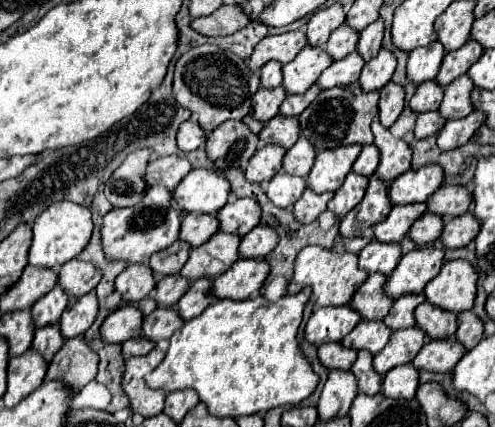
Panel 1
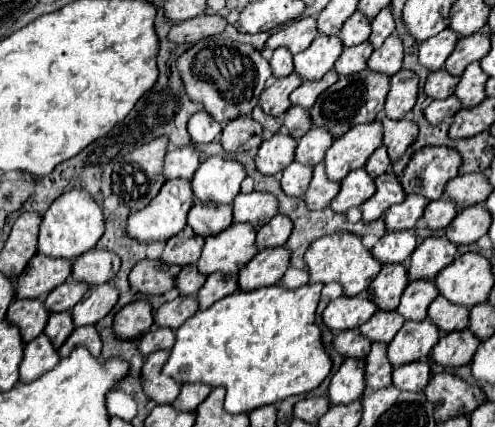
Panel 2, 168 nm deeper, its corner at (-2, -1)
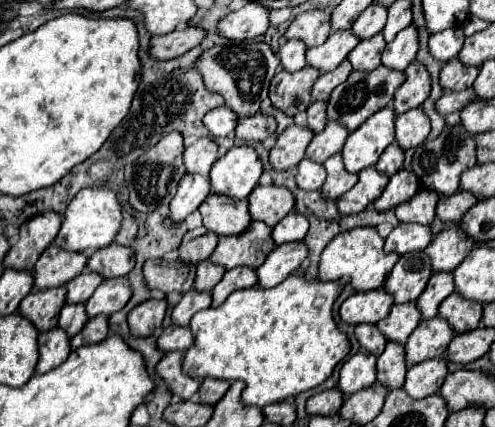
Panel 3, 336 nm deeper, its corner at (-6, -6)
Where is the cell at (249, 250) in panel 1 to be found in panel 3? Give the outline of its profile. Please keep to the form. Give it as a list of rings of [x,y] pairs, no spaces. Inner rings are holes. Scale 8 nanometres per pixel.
[[[291,211],[287,217],[283,217],[277,223],[277,227],[271,231],[273,233],[271,237],[273,237],[273,241],[277,245],[289,243],[289,241],[293,243],[293,241],[301,241],[305,237],[307,229],[309,229],[309,221],[305,219],[305,215]]]

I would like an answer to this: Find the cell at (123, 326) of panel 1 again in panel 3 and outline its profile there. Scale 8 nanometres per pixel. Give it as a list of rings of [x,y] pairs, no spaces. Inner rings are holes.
[[[149,299],[131,309],[127,315],[131,333],[135,337],[151,337],[157,329],[161,329],[165,309],[167,309],[167,299]]]

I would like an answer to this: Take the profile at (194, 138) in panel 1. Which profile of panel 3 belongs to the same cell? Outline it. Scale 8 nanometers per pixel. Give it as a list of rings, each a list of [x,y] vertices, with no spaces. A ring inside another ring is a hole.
[[[223,105],[223,107],[209,111],[203,117],[203,125],[211,133],[211,137],[227,137],[229,133],[233,133],[233,129],[237,125],[237,115]]]

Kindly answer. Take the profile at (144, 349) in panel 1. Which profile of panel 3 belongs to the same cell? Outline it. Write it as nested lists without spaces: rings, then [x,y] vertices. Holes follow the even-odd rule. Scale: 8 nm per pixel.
[[[165,327],[163,333],[157,339],[157,347],[163,353],[169,351],[187,351],[193,345],[193,335],[189,331],[189,327]]]

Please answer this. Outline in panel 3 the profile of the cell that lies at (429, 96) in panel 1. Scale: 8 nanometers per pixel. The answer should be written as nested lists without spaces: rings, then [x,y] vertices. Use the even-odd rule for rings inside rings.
[[[451,59],[441,69],[439,85],[443,87],[443,91],[463,91],[473,85],[477,73],[479,73],[477,67],[467,67],[459,59]]]

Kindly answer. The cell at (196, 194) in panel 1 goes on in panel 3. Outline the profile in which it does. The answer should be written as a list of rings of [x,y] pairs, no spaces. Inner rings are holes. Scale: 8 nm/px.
[[[233,147],[211,167],[211,191],[217,195],[227,195],[231,199],[245,199],[257,185],[261,171],[263,165],[253,147]]]

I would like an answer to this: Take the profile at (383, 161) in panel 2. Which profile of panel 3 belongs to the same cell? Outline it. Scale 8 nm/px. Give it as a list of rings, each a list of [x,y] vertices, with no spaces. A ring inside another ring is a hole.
[[[391,143],[391,145],[383,151],[383,155],[381,155],[381,159],[377,161],[375,169],[379,169],[379,173],[391,177],[391,175],[395,175],[395,173],[401,169],[401,165],[403,165],[403,149],[399,149],[397,143]]]

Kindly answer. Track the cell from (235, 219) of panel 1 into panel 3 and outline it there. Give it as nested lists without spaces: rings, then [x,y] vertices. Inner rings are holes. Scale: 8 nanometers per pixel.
[[[257,185],[247,197],[247,201],[249,201],[251,219],[263,221],[269,227],[275,227],[295,207],[295,199],[291,191],[275,185],[269,185],[269,187]]]

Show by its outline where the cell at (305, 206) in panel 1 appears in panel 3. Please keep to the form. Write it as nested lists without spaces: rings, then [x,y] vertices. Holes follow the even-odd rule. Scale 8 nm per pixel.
[[[339,153],[329,157],[323,165],[327,169],[327,179],[321,187],[323,199],[339,199],[343,193],[347,193],[357,183],[357,175],[351,175],[343,169],[343,161]]]

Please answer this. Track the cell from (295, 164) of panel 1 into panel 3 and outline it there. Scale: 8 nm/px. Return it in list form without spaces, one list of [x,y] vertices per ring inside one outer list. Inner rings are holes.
[[[329,121],[325,125],[325,129],[311,139],[305,157],[315,161],[315,163],[325,163],[331,155],[335,155],[335,153],[339,153],[343,149],[343,143],[345,143],[347,135],[349,133],[341,123]]]

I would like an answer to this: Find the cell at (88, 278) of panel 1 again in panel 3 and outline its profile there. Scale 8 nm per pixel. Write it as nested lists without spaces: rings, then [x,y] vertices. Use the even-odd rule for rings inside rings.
[[[111,243],[109,247],[103,247],[95,251],[87,261],[87,271],[99,273],[103,279],[115,279],[125,277],[135,265],[133,251],[129,247],[121,247]]]

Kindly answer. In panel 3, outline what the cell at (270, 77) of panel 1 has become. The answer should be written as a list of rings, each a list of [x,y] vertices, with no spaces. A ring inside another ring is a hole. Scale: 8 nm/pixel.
[[[297,39],[283,43],[281,49],[277,51],[277,57],[281,61],[281,69],[291,71],[291,73],[303,69],[305,67],[305,51],[307,51],[307,47]]]

